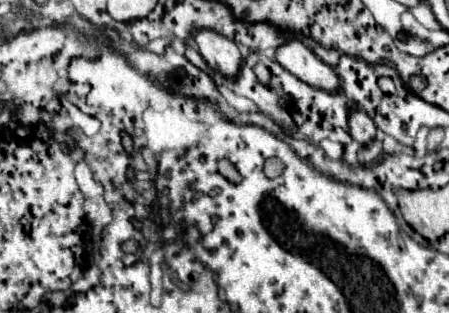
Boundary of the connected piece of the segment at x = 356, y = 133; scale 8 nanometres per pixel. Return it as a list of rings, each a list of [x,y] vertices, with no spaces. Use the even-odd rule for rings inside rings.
[[[356,109],[350,113],[350,135],[354,141],[358,141],[362,147],[366,147],[376,137],[376,125],[374,125],[374,121],[370,121],[370,117],[366,117],[366,113],[358,113],[358,109]]]

